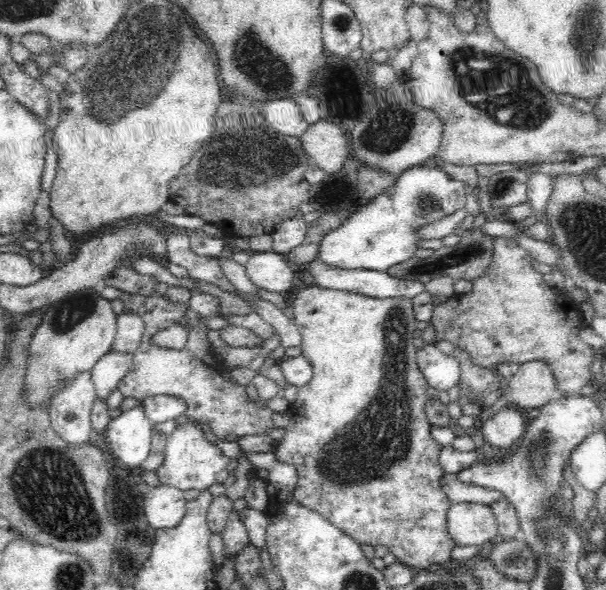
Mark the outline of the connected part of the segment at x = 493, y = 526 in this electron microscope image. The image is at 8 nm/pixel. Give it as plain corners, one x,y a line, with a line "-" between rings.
452,504
447,529
457,545
484,545
498,540
497,519
489,506
481,504

